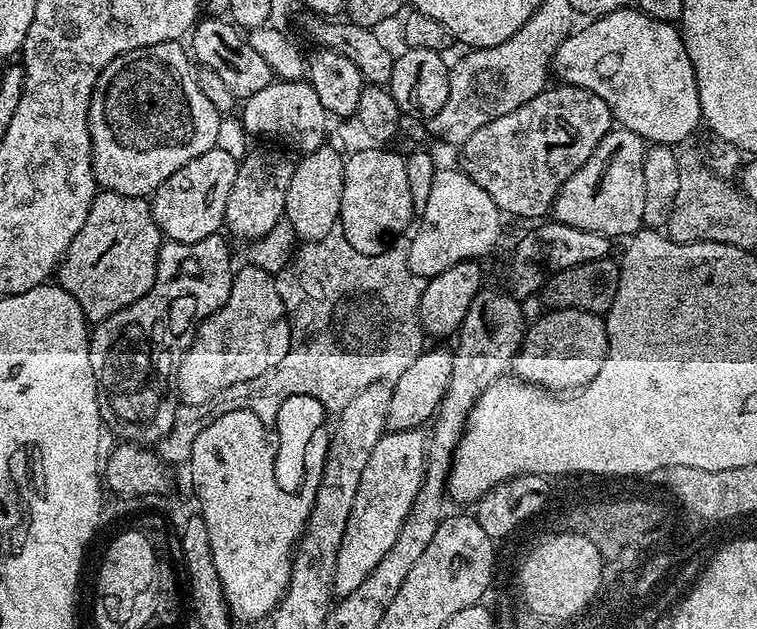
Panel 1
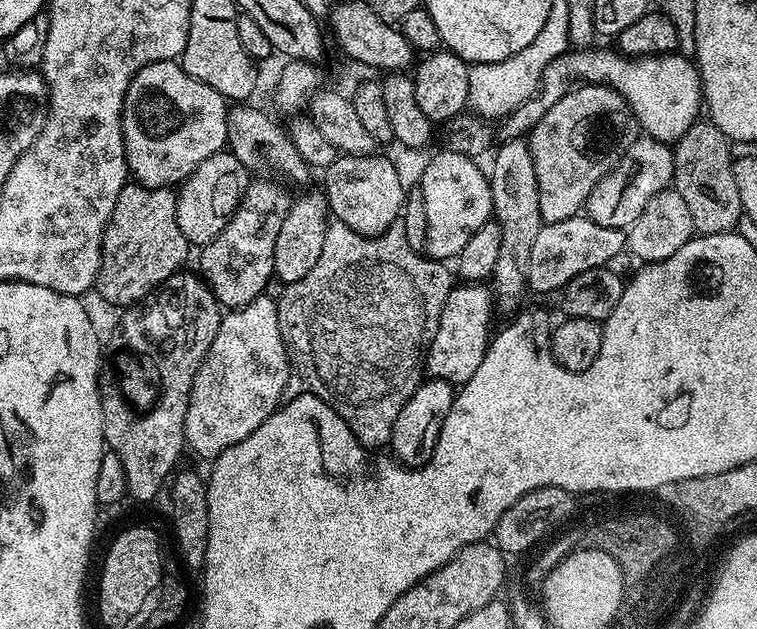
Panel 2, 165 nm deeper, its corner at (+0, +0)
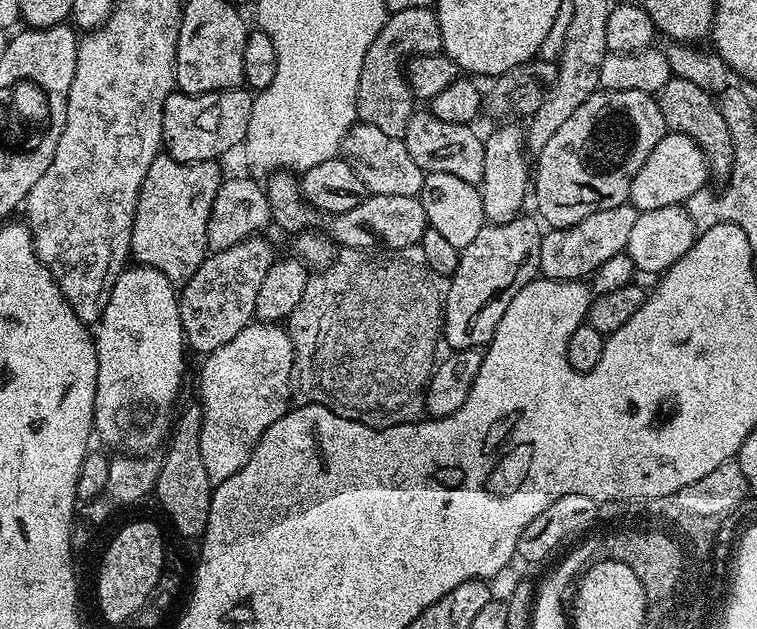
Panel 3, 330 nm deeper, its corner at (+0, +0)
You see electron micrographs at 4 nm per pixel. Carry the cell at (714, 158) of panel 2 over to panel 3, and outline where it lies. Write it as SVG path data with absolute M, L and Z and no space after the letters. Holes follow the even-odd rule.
M672 76L670 82L658 93L660 109L666 118L666 126L670 132L684 132L706 154L708 171L720 182L728 179L734 162L734 146L731 145L730 132L726 128L726 121L719 114L717 97L713 93L702 90L701 87L690 82L689 79Z

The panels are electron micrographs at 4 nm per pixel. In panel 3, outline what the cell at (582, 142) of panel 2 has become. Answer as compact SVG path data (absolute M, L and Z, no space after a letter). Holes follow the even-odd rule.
M597 90L542 146L534 160L534 200L549 229L565 228L614 206L629 203L630 186L650 150L667 134L659 99L642 90Z

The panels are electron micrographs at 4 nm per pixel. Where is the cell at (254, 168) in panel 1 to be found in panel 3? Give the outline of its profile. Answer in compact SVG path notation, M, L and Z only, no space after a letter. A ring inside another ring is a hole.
M263 235L249 236L226 250L218 250L204 257L202 266L179 289L180 317L187 347L199 354L226 346L234 334L253 323L258 302L258 290L266 270L270 270L274 253Z

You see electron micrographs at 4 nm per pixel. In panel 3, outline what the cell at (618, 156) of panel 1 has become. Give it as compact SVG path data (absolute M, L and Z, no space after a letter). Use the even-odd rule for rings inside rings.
M670 132L650 150L650 158L638 170L634 182L630 186L628 199L635 206L637 213L646 210L659 210L661 206L674 206L675 204L684 206L692 194L698 191L705 191L707 180L710 180L708 171L708 159L706 154L684 132Z

